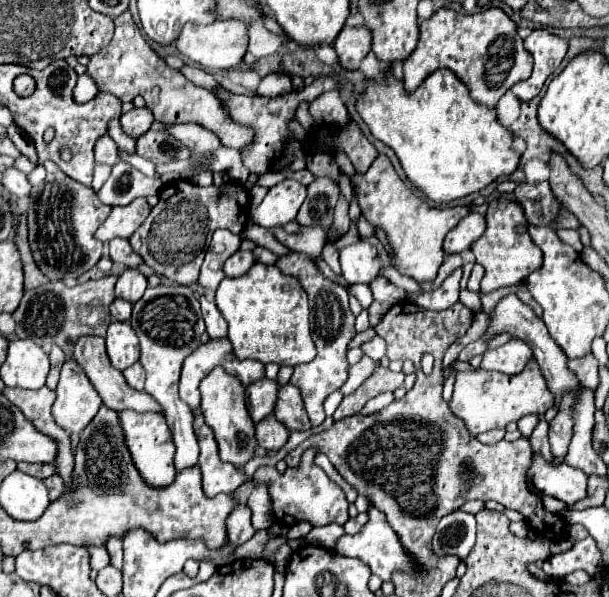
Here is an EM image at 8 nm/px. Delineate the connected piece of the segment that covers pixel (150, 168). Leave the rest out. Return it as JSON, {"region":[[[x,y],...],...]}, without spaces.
{"region":[[[120,152],[120,160],[126,160],[126,162],[130,163],[130,165],[134,166],[134,168],[138,169],[149,177],[157,177],[155,165],[137,154],[130,155],[126,154],[126,152]]]}

